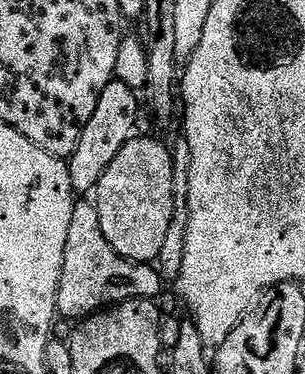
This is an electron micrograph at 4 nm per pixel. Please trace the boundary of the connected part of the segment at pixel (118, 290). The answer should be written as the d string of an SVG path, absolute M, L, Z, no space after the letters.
M67 243L64 245L64 265L58 286L57 314L81 321L115 303L129 299L157 300L162 291L162 279L150 265L139 265L122 259L116 252L84 253Z

